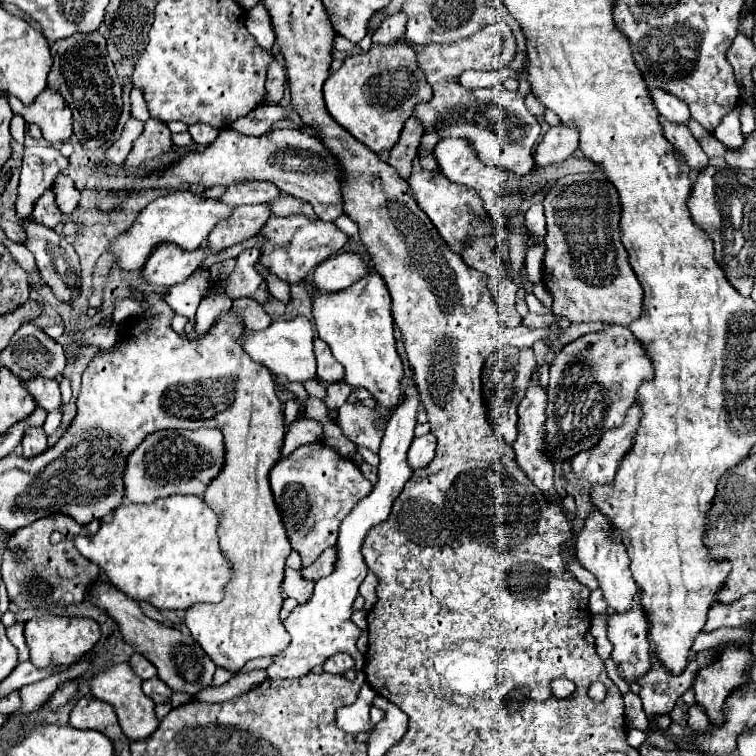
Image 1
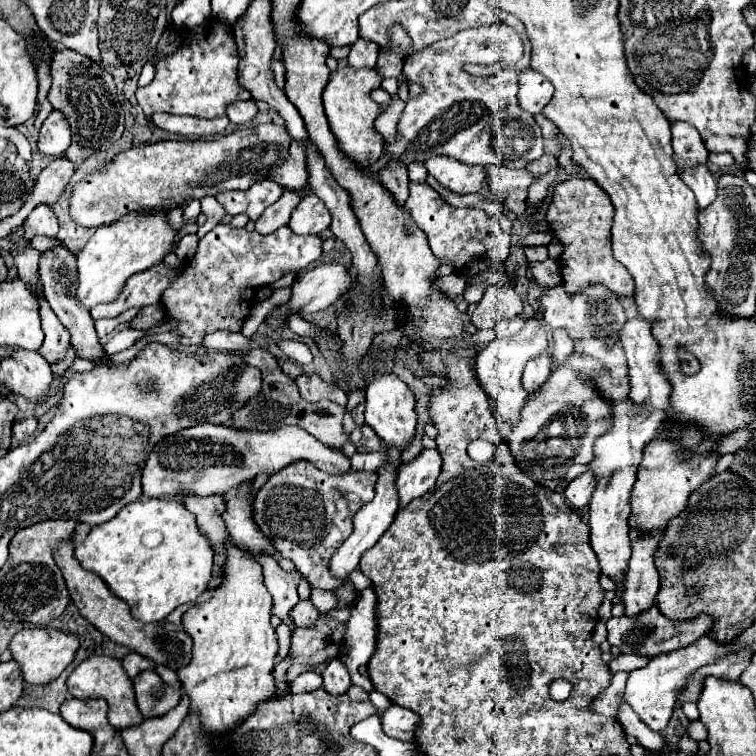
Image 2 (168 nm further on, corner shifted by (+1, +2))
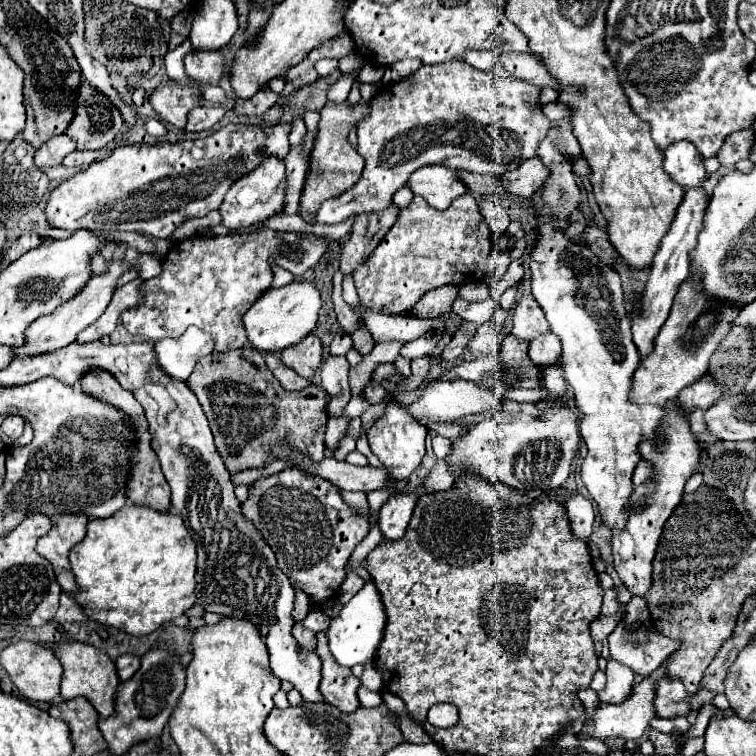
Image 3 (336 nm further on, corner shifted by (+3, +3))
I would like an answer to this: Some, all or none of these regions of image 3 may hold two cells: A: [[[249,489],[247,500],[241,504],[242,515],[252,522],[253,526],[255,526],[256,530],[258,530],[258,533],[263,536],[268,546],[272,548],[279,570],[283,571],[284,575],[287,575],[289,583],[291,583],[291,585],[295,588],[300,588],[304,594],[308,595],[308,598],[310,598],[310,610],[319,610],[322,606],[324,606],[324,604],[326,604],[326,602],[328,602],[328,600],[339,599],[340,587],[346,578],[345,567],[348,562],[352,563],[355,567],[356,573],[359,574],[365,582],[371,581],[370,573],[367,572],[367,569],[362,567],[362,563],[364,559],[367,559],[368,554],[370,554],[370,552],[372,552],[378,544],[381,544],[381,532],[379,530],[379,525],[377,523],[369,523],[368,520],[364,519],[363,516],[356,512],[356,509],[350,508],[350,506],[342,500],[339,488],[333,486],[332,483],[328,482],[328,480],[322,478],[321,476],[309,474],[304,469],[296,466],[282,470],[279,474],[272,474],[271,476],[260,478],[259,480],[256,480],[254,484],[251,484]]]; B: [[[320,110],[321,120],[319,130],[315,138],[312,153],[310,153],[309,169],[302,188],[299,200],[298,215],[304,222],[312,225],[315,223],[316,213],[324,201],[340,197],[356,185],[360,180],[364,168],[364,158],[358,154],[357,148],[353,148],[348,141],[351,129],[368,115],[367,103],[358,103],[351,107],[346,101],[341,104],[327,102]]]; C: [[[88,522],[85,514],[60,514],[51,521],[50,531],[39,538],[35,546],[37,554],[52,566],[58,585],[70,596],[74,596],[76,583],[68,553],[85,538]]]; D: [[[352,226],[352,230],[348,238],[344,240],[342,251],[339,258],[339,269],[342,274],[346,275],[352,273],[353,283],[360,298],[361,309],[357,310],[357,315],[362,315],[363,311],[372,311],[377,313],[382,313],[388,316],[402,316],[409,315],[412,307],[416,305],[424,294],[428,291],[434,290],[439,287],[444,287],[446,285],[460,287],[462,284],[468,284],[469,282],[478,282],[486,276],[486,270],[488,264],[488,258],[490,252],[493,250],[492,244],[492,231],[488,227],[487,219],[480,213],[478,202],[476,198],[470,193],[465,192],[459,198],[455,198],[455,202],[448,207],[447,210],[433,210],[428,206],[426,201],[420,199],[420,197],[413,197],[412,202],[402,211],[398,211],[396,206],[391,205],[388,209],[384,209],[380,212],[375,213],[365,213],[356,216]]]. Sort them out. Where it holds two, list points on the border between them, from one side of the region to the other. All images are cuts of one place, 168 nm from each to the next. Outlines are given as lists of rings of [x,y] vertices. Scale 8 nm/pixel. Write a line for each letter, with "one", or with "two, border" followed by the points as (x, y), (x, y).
A: two, border (372, 524), (367, 534), (351, 552), (348, 558), (349, 561)
B: one
C: one
D: two, border (399, 211), (388, 231), (367, 257), (353, 270), (353, 273)

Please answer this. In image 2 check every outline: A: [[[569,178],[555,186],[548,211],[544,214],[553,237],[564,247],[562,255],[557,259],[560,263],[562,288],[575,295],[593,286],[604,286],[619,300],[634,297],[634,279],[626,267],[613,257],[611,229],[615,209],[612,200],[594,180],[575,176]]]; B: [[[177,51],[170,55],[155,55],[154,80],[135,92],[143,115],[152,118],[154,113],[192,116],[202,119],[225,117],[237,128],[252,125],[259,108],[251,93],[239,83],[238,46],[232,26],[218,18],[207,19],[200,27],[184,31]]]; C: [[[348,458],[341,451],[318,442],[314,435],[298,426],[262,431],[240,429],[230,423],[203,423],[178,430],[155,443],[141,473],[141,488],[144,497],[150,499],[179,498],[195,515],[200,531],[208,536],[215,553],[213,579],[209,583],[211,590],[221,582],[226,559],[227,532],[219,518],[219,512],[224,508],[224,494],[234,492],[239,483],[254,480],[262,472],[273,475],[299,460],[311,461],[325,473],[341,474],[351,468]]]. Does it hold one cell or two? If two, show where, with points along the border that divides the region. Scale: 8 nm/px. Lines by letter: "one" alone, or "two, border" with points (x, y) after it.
A: one
B: two, border (251, 98), (233, 102), (226, 109), (226, 115)
C: two, border (222, 495), (208, 494), (204, 496), (189, 494), (179, 498)

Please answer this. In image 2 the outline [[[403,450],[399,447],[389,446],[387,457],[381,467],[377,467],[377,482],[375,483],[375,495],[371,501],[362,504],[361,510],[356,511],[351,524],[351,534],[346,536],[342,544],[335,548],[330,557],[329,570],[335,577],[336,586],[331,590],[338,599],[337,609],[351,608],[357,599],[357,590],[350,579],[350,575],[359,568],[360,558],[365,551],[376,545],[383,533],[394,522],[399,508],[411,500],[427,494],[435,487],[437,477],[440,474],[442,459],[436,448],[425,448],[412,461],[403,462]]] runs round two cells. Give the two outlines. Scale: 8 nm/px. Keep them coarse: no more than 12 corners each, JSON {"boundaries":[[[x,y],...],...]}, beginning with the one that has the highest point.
{"boundaries":[[[389,446],[375,495],[356,511],[329,570],[337,609],[351,608],[350,575],[399,511],[403,450]],[[436,448],[401,461],[399,508],[435,487],[442,461]]]}

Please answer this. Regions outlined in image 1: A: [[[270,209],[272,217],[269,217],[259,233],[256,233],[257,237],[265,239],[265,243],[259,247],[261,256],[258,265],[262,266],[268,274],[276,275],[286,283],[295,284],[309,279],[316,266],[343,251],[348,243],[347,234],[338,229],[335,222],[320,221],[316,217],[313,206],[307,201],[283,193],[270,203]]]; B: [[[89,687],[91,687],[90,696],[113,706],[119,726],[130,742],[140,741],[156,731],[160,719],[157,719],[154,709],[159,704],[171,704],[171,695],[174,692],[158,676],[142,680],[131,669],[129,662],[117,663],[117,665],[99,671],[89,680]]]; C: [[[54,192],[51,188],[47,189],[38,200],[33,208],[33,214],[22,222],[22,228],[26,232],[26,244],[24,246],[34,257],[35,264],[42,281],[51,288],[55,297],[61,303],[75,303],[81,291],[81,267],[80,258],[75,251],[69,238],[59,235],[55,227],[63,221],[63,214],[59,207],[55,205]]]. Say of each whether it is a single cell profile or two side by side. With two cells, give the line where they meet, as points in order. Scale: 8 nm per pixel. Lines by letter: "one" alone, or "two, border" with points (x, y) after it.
A: two, border (272, 216), (301, 214), (313, 220), (317, 217)
B: two, border (143, 680), (141, 683), (142, 692), (156, 704)
C: two, border (32, 216), (38, 224), (54, 229)

